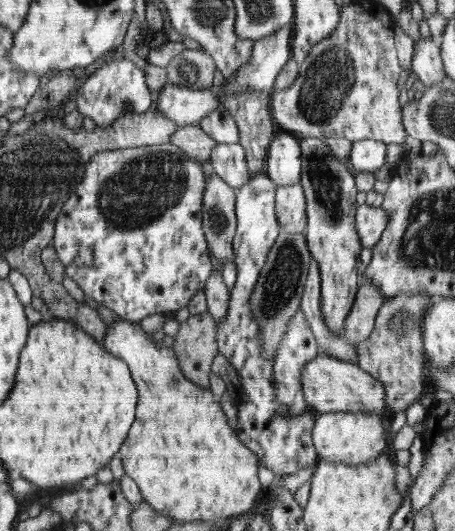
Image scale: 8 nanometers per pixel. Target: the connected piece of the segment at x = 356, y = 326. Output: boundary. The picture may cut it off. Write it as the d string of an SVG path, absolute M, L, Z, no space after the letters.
M369 279L360 282L350 313L346 316L343 333L344 339L354 347L366 340L374 329L375 319L383 306L384 295Z

